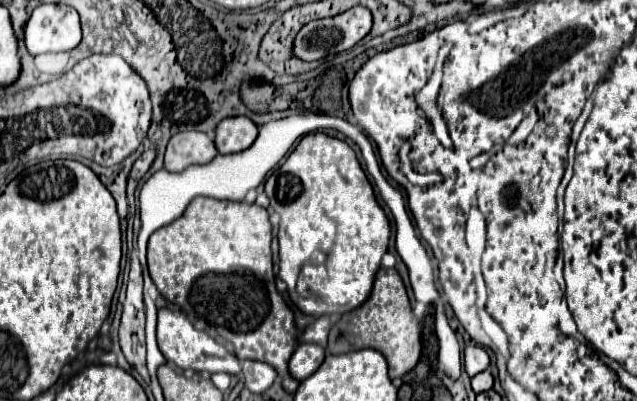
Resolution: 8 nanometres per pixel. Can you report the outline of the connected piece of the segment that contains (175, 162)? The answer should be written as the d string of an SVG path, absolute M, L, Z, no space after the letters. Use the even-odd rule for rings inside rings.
M201 132L175 134L165 152L165 170L183 172L191 164L207 164L217 156L215 142Z

